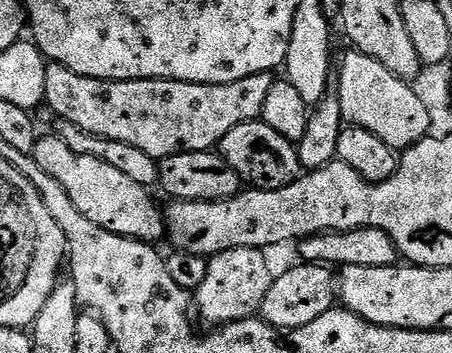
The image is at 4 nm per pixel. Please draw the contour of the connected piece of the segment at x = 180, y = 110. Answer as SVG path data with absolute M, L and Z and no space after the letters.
M49 62L44 103L56 119L71 121L99 139L134 145L154 160L183 151L212 151L237 125L260 119L274 82L273 72L229 83L183 83L177 79L91 79Z

